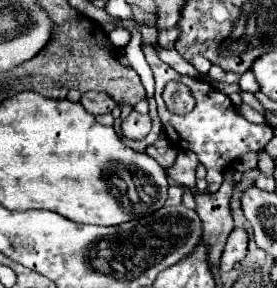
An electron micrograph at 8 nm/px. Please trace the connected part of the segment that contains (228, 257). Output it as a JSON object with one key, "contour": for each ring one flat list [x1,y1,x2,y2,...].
{"contour":[[234,228,226,248,222,252,222,260,220,260,220,270,228,272,234,268,234,264,238,264,240,260,244,260,246,256,246,248,248,248,248,234,244,228]]}

